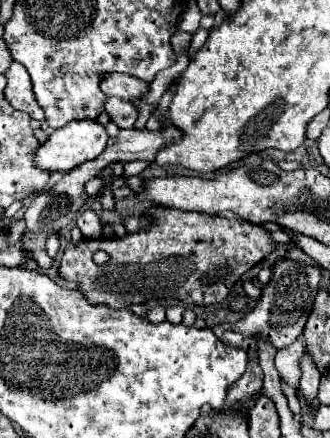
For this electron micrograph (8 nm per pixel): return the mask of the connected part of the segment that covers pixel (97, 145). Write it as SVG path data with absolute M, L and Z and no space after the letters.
M83 118L83 120L77 120L77 122L69 122L61 130L53 130L51 136L47 138L47 142L39 146L39 150L35 154L35 164L43 170L49 170L49 172L71 170L71 168L75 168L75 166L79 166L87 160L97 158L105 150L107 140L109 140L109 134L107 134L105 126L99 124L97 120Z

